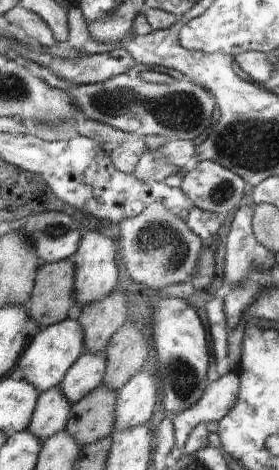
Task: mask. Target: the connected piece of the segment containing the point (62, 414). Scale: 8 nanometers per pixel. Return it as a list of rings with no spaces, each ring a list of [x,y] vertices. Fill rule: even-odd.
[[[60,385],[42,392],[36,402],[31,424],[27,430],[42,442],[54,434],[65,431],[71,416],[72,404]]]

